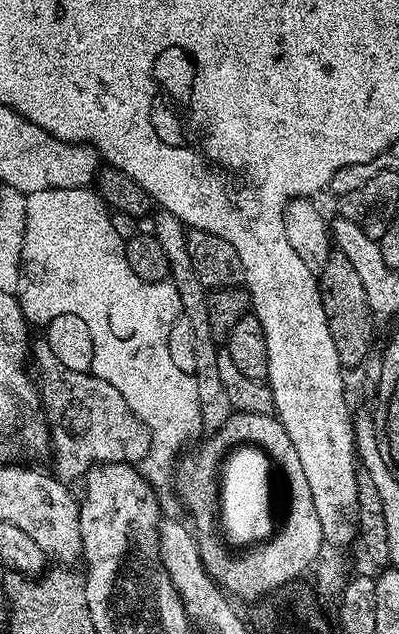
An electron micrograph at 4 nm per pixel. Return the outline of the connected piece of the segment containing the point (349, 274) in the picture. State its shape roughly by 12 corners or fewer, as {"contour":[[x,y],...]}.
{"contour":[[347,255],[319,270],[323,311],[342,366],[361,364],[375,314]]}

